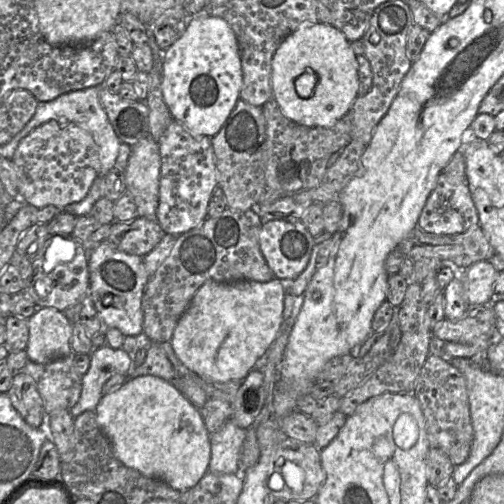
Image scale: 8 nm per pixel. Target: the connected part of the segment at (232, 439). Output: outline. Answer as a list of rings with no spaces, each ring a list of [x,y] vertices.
[[[227,420],[218,431],[210,434],[209,471],[225,474],[237,473],[245,436],[246,429],[240,428],[232,420]]]

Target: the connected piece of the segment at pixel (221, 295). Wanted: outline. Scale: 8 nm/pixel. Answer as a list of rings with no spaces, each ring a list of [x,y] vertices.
[[[277,278],[268,282],[204,282],[174,328],[170,343],[175,355],[201,378],[217,382],[243,380],[278,334],[285,294]]]

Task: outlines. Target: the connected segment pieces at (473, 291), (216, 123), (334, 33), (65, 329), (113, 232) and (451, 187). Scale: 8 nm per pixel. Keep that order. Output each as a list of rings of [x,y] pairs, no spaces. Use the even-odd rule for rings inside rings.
[[[479,261],[465,270],[464,294],[470,307],[492,304],[494,283],[499,272],[487,261]]]
[[[191,15],[181,37],[164,51],[162,93],[172,118],[190,133],[213,137],[240,99],[242,84],[239,46],[232,28],[220,17]]]
[[[316,22],[299,26],[276,49],[272,59],[273,98],[282,113],[293,122],[307,127],[330,127],[346,115],[358,97],[358,61],[351,43],[335,26]]]
[[[42,307],[28,321],[29,341],[25,350],[30,362],[47,364],[72,355],[72,323],[64,312]]]
[[[137,217],[132,221],[113,222],[106,241],[118,250],[143,257],[165,234],[157,221]]]
[[[440,173],[418,219],[418,227],[436,235],[454,235],[479,226],[479,216],[467,183],[454,183],[453,177]]]

